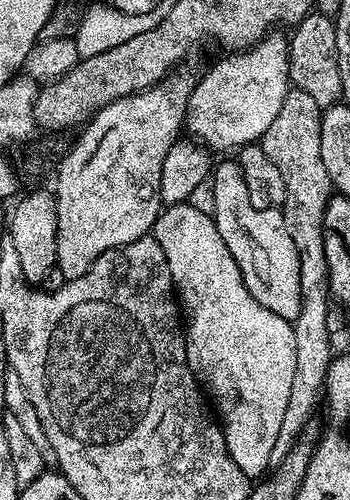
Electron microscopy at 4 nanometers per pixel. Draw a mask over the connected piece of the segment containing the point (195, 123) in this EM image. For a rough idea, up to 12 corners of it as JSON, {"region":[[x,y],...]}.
{"region":[[270,32],[194,81],[184,129],[210,151],[256,143],[289,95]]}

